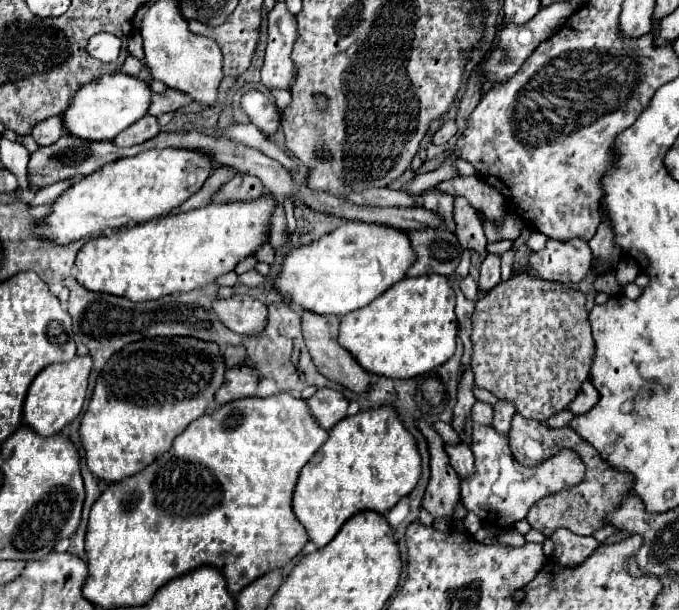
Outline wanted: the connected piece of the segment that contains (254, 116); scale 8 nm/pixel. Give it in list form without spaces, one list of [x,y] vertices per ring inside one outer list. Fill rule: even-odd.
[[[247,90],[241,94],[241,110],[249,116],[249,120],[265,134],[271,134],[277,130],[279,124],[279,112],[275,104],[269,102],[269,98],[259,90]]]

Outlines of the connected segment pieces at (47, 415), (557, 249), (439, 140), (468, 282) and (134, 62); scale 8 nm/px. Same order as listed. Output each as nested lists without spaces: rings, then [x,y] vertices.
[[[87,354],[87,356],[75,356],[71,362],[49,364],[45,370],[41,370],[31,382],[31,388],[27,392],[27,400],[23,406],[23,424],[37,430],[37,434],[41,436],[51,436],[55,432],[61,432],[83,408],[91,366],[93,360]]]
[[[549,240],[547,246],[541,252],[531,254],[529,264],[527,264],[539,278],[545,280],[557,280],[561,284],[577,284],[581,282],[593,268],[593,254],[591,248],[585,240],[569,240],[569,242],[557,242],[557,240]]]
[[[447,122],[447,124],[443,124],[435,134],[433,134],[433,144],[445,144],[445,142],[449,142],[453,136],[457,134],[457,126],[455,126],[455,122]]]
[[[467,276],[467,278],[461,282],[461,292],[463,292],[465,298],[471,300],[471,302],[477,302],[477,300],[479,300],[479,294],[481,294],[477,282],[475,282],[471,276]]]
[[[133,56],[126,58],[125,64],[121,66],[121,72],[131,74],[131,76],[139,76],[143,79],[151,77],[149,68],[144,65],[141,60],[137,60],[137,58],[133,58]]]

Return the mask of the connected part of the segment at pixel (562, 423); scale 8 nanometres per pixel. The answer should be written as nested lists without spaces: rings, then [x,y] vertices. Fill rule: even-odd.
[[[563,410],[561,414],[555,414],[547,424],[549,424],[551,428],[565,428],[565,426],[569,426],[573,420],[575,420],[575,414],[573,414],[571,410]]]

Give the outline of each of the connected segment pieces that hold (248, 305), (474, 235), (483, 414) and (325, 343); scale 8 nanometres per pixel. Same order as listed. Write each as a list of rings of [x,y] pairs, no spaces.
[[[253,296],[215,298],[213,310],[217,318],[237,334],[257,334],[267,322],[267,306]]]
[[[455,196],[455,212],[453,212],[455,224],[457,224],[457,238],[463,248],[477,250],[479,254],[485,254],[487,238],[483,232],[483,222],[477,214],[477,210],[463,198]]]
[[[475,402],[473,406],[473,422],[479,426],[491,426],[493,424],[493,408],[483,402]]]
[[[303,310],[301,316],[301,328],[303,328],[303,338],[307,342],[307,348],[311,352],[311,358],[317,366],[317,370],[321,370],[321,374],[325,374],[329,380],[341,382],[343,386],[351,388],[353,392],[365,392],[367,386],[375,380],[371,374],[367,374],[359,362],[337,342],[339,336],[339,318],[337,316],[319,316],[319,314],[311,314]]]

